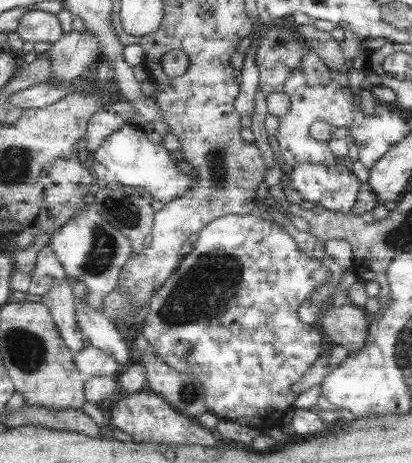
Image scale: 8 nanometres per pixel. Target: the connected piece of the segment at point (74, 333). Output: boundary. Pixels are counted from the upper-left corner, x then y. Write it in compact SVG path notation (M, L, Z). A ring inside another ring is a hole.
M66 281L56 285L41 299L41 303L48 305L52 310L53 320L64 337L65 345L68 345L73 353L86 348L86 335L77 324L76 301L77 298L73 296L73 287Z

